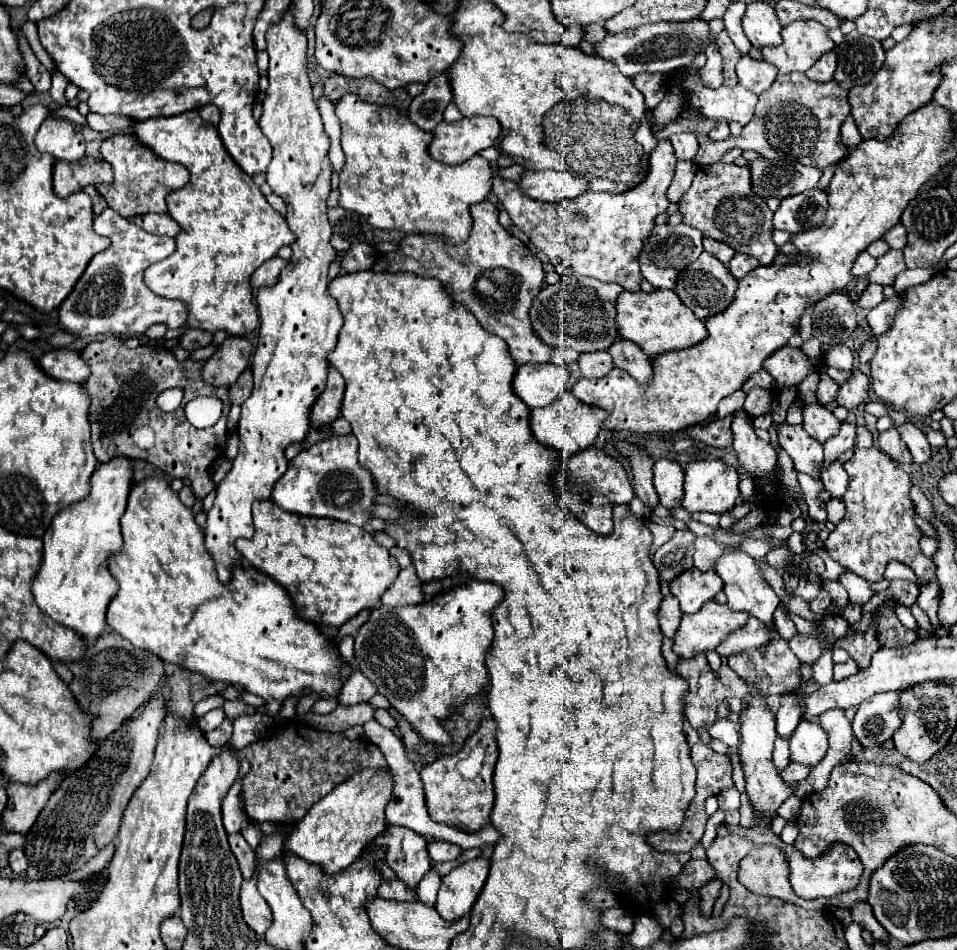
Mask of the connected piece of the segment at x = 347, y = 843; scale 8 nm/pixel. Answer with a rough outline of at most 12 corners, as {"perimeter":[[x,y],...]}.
{"perimeter":[[356,772],[308,810],[284,852],[344,870],[386,828],[394,776]]}

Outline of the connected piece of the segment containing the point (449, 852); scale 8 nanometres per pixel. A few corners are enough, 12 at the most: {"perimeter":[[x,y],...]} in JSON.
{"perimeter":[[450,842],[428,844],[434,862],[454,860],[462,848]]}

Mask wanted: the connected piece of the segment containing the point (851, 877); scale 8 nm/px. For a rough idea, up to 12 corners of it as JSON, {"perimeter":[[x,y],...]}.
{"perimeter":[[848,846],[804,860],[790,854],[792,888],[802,898],[858,886],[862,862]]}

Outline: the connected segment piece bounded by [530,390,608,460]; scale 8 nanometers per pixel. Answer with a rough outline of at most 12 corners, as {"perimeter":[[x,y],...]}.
{"perimeter":[[570,390],[530,412],[538,442],[560,458],[590,448],[606,410]]}

